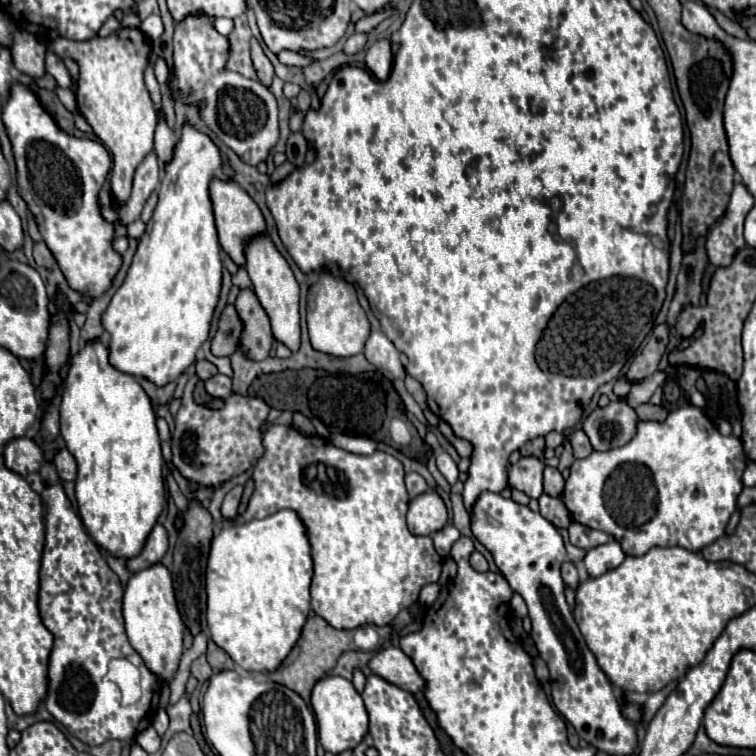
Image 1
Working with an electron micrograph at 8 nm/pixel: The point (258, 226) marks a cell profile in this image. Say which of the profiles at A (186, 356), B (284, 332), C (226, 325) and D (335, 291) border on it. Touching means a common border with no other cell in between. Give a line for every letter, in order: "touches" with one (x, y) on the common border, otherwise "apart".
A: touches (212, 209)
B: touches (246, 241)
C: apart
D: apart

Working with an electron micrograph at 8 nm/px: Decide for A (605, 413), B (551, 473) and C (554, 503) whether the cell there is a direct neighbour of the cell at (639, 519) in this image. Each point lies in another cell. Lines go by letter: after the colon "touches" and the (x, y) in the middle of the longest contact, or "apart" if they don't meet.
A: touches (620, 445)
B: touches (564, 489)
C: touches (567, 508)

